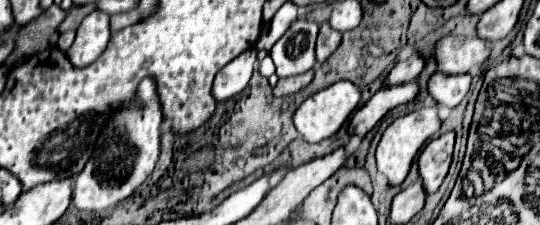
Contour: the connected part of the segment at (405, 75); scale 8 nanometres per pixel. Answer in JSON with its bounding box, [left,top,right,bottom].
[383,54,423,86]

